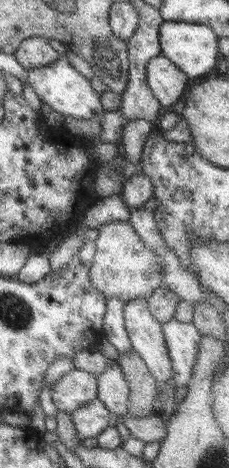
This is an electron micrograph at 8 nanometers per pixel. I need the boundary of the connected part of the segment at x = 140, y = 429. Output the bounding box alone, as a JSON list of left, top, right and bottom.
[123,413,169,443]

